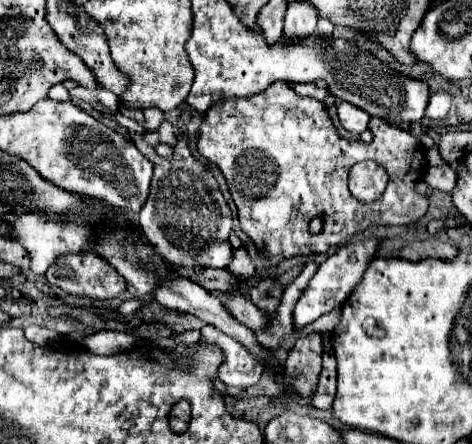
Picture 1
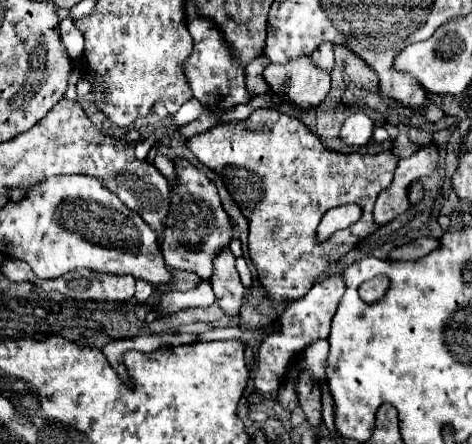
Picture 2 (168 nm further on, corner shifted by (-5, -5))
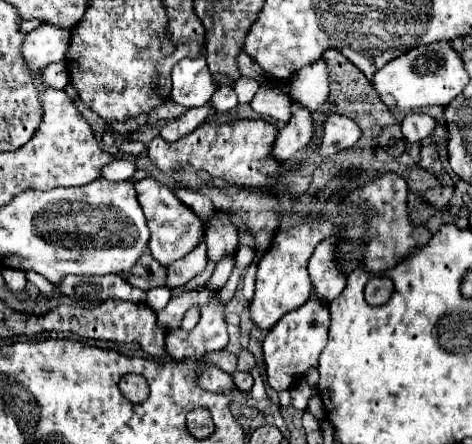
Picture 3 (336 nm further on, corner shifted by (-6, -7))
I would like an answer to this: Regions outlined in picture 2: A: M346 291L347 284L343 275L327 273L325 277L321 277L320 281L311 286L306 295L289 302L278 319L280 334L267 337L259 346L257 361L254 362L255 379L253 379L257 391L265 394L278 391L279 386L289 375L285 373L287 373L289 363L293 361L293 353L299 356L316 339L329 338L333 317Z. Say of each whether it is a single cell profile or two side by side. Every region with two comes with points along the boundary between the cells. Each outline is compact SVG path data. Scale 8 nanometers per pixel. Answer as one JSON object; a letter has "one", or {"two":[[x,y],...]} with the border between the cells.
{"A":"one"}

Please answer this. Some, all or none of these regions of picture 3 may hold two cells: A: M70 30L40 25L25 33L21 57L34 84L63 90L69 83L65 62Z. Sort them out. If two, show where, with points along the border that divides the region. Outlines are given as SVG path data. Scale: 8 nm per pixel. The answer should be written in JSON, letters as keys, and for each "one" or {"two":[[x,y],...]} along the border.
{"A":{"two":[[64,61],[50,62],[40,72],[42,83]]}}

